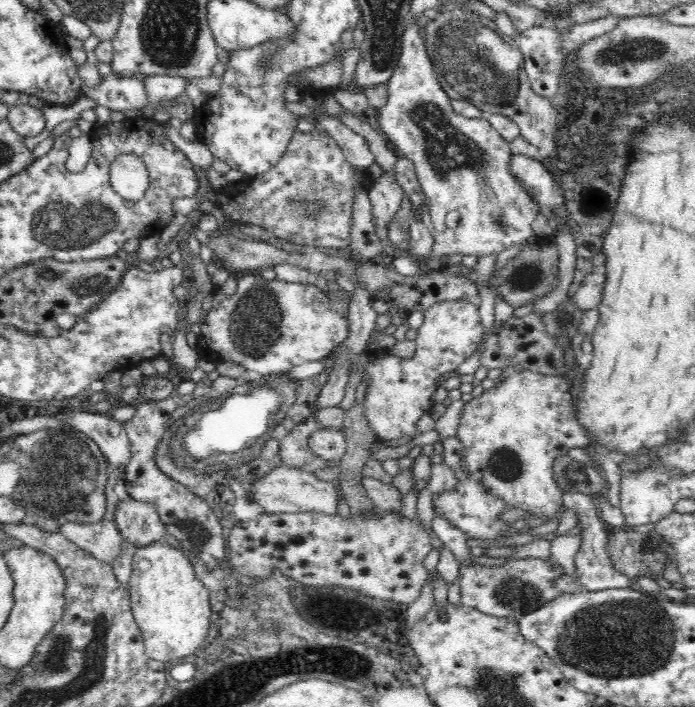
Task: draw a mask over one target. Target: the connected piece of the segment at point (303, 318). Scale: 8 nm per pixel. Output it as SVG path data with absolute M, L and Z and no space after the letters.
M258 271L241 273L237 278L234 294L223 294L219 288L213 291L212 308L204 313L202 323L198 326L200 334L196 352L206 361L226 362L232 360L245 370L254 370L258 374L277 374L290 370L293 366L326 358L342 347L350 331L348 292L340 288L335 295L328 297L322 290L312 284L286 282L284 280L266 280Z

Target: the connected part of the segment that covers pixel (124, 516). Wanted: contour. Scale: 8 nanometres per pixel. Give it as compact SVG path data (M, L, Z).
M134 498L120 501L115 511L115 523L123 540L135 544L136 548L148 546L164 537L165 524L156 513L154 503Z

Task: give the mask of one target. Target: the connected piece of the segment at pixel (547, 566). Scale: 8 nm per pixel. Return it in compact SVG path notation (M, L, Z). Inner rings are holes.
M434 514L431 528L437 538L452 551L460 564L458 582L461 588L461 604L466 608L476 609L484 614L500 618L510 616L519 621L529 612L534 612L562 594L562 591L554 585L554 580L565 573L564 568L555 559L527 557L495 567L480 566L471 562L474 556L470 553L471 548L466 544L467 536L452 526L449 520L443 518L441 514Z

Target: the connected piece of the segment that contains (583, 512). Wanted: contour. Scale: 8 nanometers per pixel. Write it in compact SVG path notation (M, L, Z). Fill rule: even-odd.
M564 491L562 497L563 506L571 508L579 514L578 526L581 527L581 545L579 551L575 556L575 573L573 579L577 582L579 590L596 592L601 590L608 590L609 588L628 588L637 587L633 580L630 580L626 575L620 573L614 567L606 542L608 541L608 533L611 529L606 525L600 517L595 497L580 491Z

